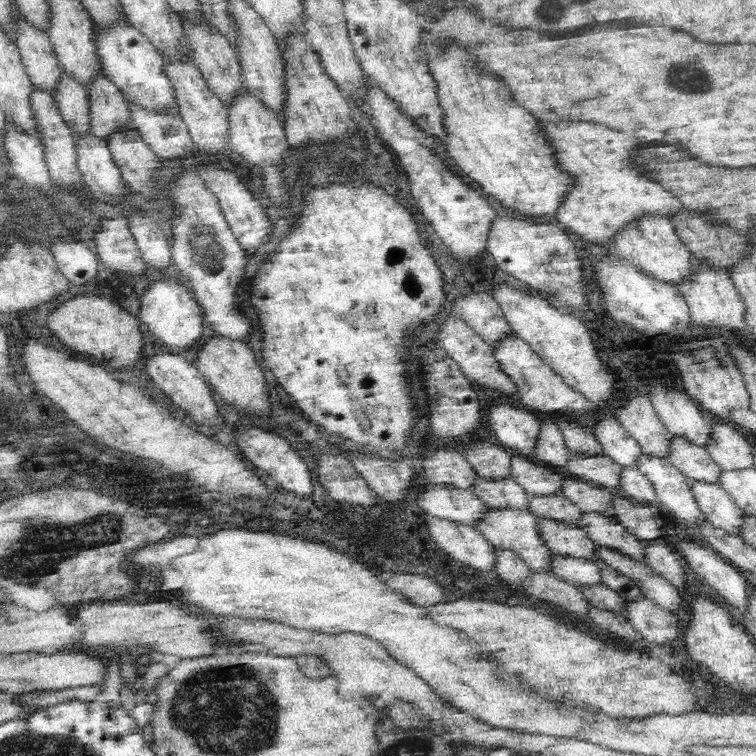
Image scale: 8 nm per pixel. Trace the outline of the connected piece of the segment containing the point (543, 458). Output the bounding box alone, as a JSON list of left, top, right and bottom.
[529,421,572,468]

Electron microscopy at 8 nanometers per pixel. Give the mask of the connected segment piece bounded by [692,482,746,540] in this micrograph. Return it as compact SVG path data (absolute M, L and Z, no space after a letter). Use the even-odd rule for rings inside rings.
M692 482L700 510L707 516L708 524L724 530L728 536L743 540L746 515L735 504L732 497L722 487L706 483Z

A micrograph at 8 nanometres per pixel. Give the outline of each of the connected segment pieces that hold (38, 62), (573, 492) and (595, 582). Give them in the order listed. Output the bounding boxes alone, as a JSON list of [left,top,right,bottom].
[[17,19,66,106],[564,477,614,517],[554,555,604,590]]

